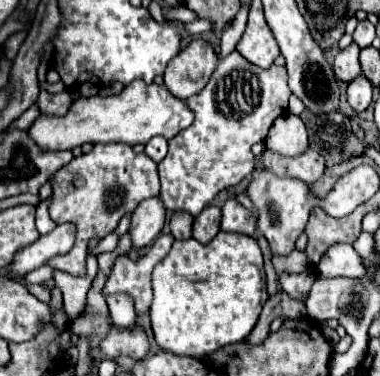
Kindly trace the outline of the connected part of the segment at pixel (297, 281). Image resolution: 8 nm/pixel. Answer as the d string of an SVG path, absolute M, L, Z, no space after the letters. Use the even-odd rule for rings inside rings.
M300 273L300 275L280 275L280 285L286 293L290 293L292 297L306 297L308 295L308 289L312 287L316 275L312 273Z

